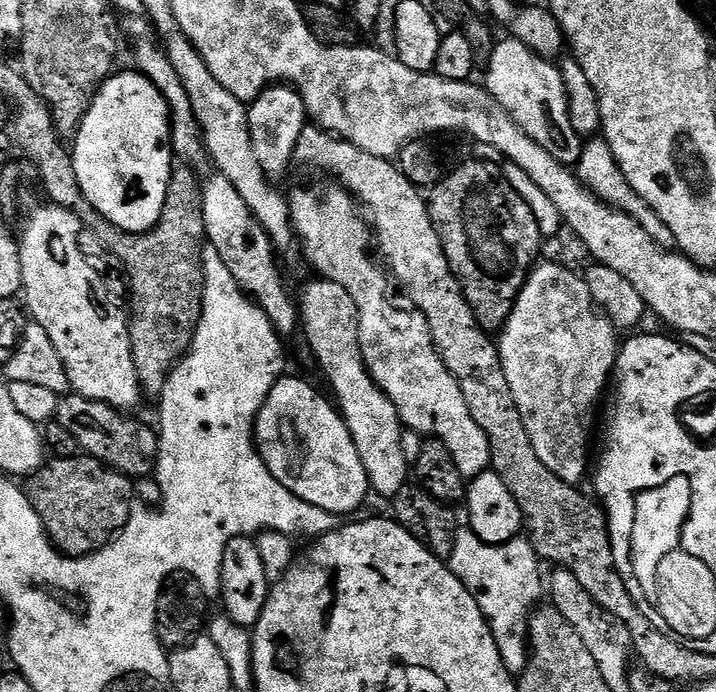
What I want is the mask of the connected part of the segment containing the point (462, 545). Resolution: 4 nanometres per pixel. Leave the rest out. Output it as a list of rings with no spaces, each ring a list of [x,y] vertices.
[[[461,527],[456,534],[450,567],[478,602],[508,672],[523,672],[528,664],[528,617],[541,603],[540,595],[546,592],[545,577],[544,580],[540,577],[542,561],[536,555],[531,539],[517,538],[505,544],[487,544],[471,528]]]

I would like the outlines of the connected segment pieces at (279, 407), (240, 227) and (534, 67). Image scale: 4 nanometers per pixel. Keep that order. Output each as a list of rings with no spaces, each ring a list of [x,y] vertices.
[[[281,376],[256,416],[254,439],[270,474],[274,474],[274,478],[282,482],[286,490],[302,498],[302,502],[310,502],[310,506],[318,506],[344,518],[347,517],[347,512],[354,511],[367,496],[370,496],[368,475],[366,466],[362,466],[362,458],[358,458],[358,446],[346,426],[344,417],[340,415],[337,405],[325,396],[314,385],[307,384],[296,376]]]
[[[217,179],[217,184],[207,185],[203,193],[204,202],[204,234],[209,245],[216,247],[219,263],[225,264],[230,274],[240,287],[255,303],[260,305],[264,315],[268,317],[273,328],[281,337],[287,338],[298,328],[298,304],[295,299],[288,297],[284,284],[280,281],[280,272],[276,269],[276,260],[272,257],[274,245],[252,219],[252,212],[242,202],[242,194],[232,189],[227,180]]]
[[[505,37],[504,41],[497,41],[493,45],[491,58],[486,65],[486,81],[484,81],[484,87],[488,93],[498,102],[503,109],[506,110],[514,122],[518,123],[518,126],[528,137],[538,141],[540,144],[549,145],[552,138],[552,132],[550,130],[549,120],[551,116],[558,124],[565,125],[568,119],[567,109],[567,81],[564,80],[561,72],[553,65],[553,61],[550,61],[547,57],[539,56],[536,52],[530,50],[522,42],[518,42],[517,39],[512,37]]]

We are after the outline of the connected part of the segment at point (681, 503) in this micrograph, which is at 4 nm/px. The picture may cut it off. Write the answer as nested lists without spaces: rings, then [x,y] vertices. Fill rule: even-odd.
[[[678,475],[660,487],[640,493],[636,498],[635,522],[632,524],[632,578],[650,604],[656,603],[657,562],[666,554],[681,547],[682,530],[690,514],[693,490],[688,476]]]

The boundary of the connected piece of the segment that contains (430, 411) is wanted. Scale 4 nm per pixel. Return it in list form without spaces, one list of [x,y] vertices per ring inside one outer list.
[[[335,187],[328,188],[325,192],[311,192],[308,188],[300,188],[293,196],[290,196],[292,226],[295,239],[298,241],[298,248],[300,244],[309,266],[316,271],[313,273],[317,277],[342,286],[342,290],[346,290],[346,294],[350,294],[350,298],[354,298],[354,306],[358,306],[360,315],[360,349],[364,355],[364,365],[368,367],[373,382],[388,395],[390,402],[394,402],[400,415],[401,424],[405,428],[413,428],[425,438],[435,438],[444,443],[446,450],[450,450],[458,470],[466,478],[489,471],[492,463],[490,442],[486,438],[482,426],[478,426],[478,422],[474,422],[474,418],[470,414],[470,406],[466,406],[466,398],[462,394],[458,382],[450,374],[450,370],[444,365],[442,358],[436,353],[427,322],[419,312],[415,310],[407,312],[404,308],[395,308],[388,301],[390,276],[377,263],[370,251],[369,225],[363,215],[356,216],[358,204],[352,193],[343,187]]]

